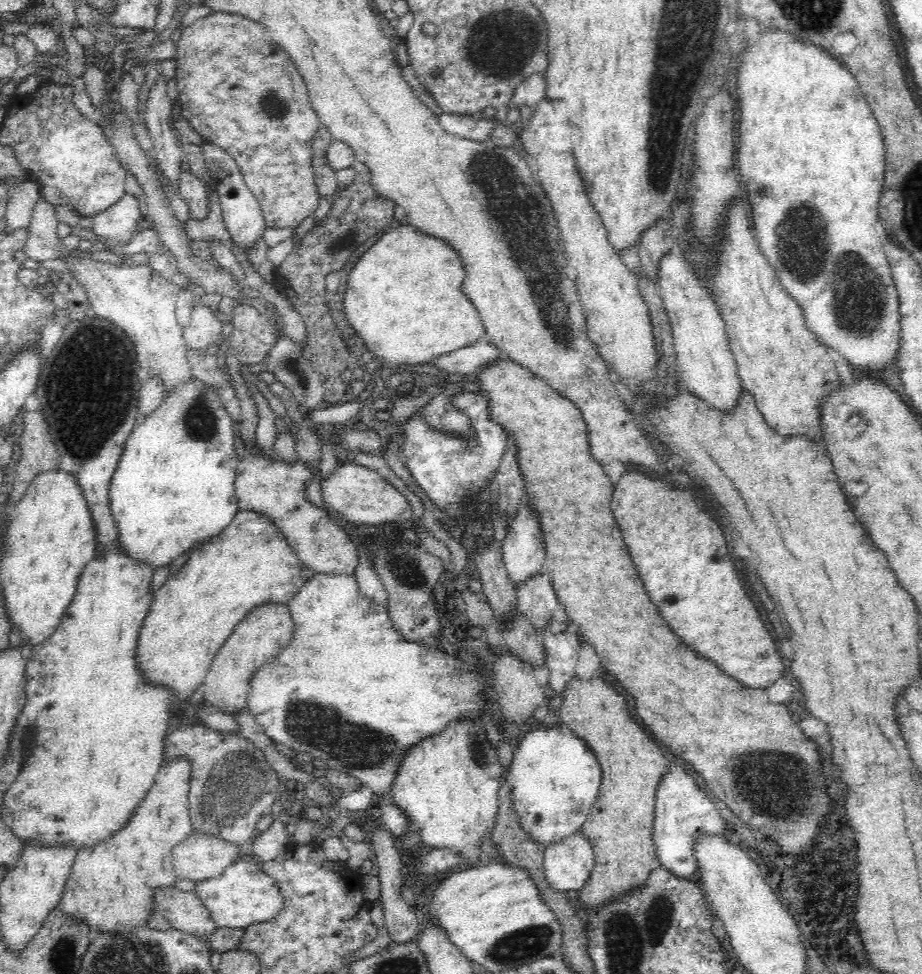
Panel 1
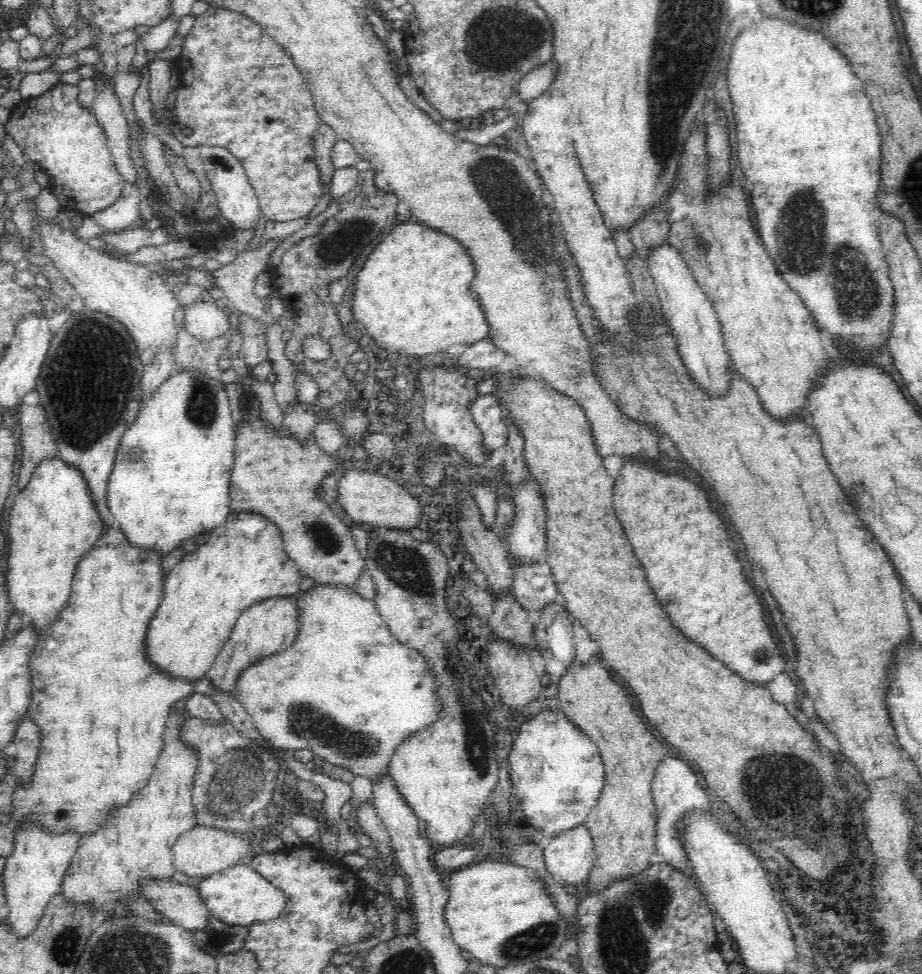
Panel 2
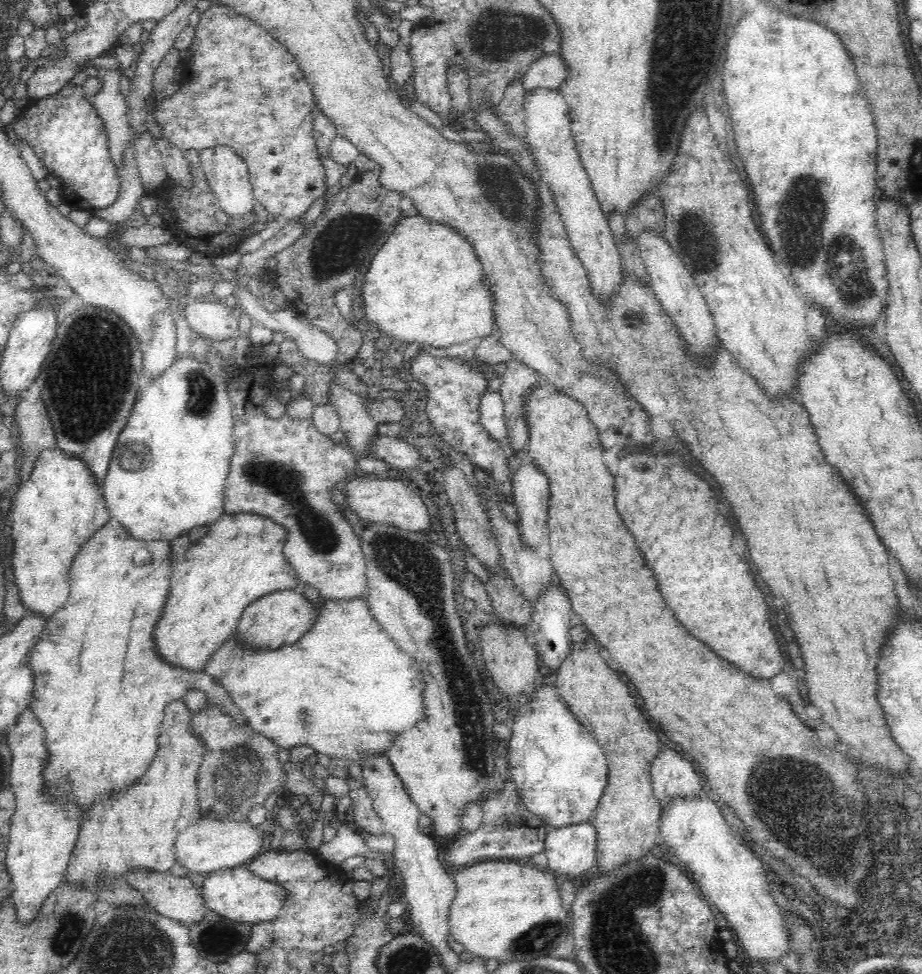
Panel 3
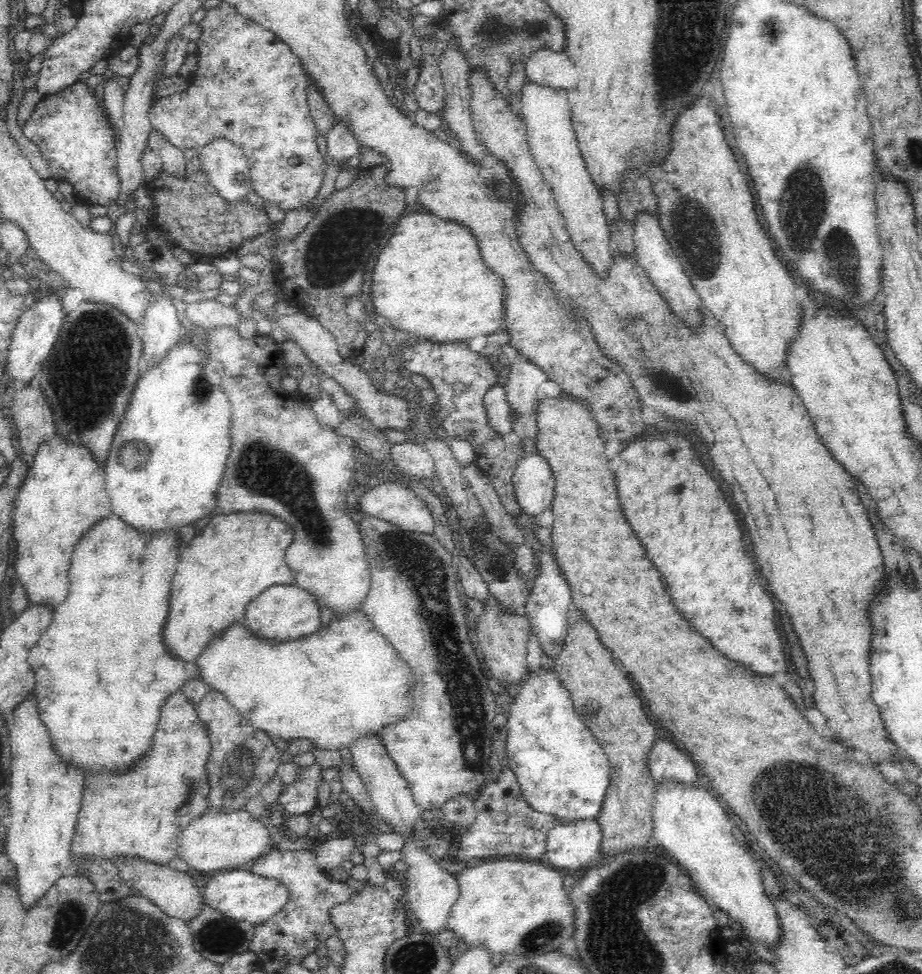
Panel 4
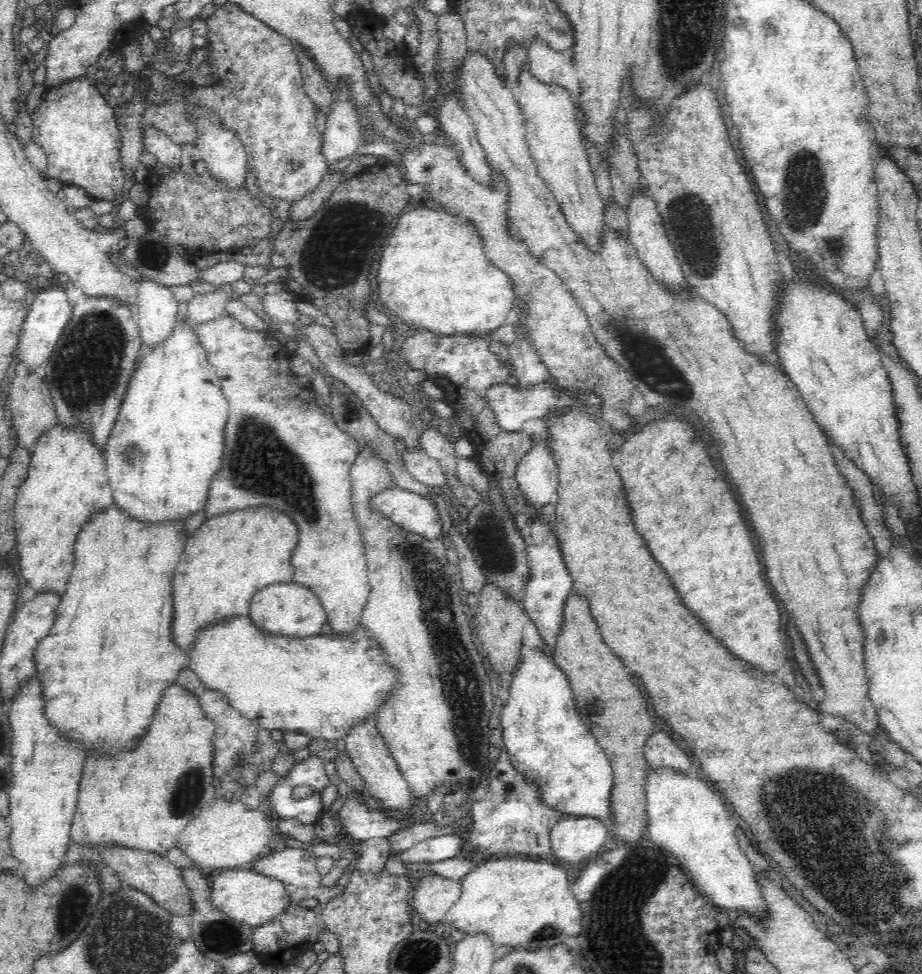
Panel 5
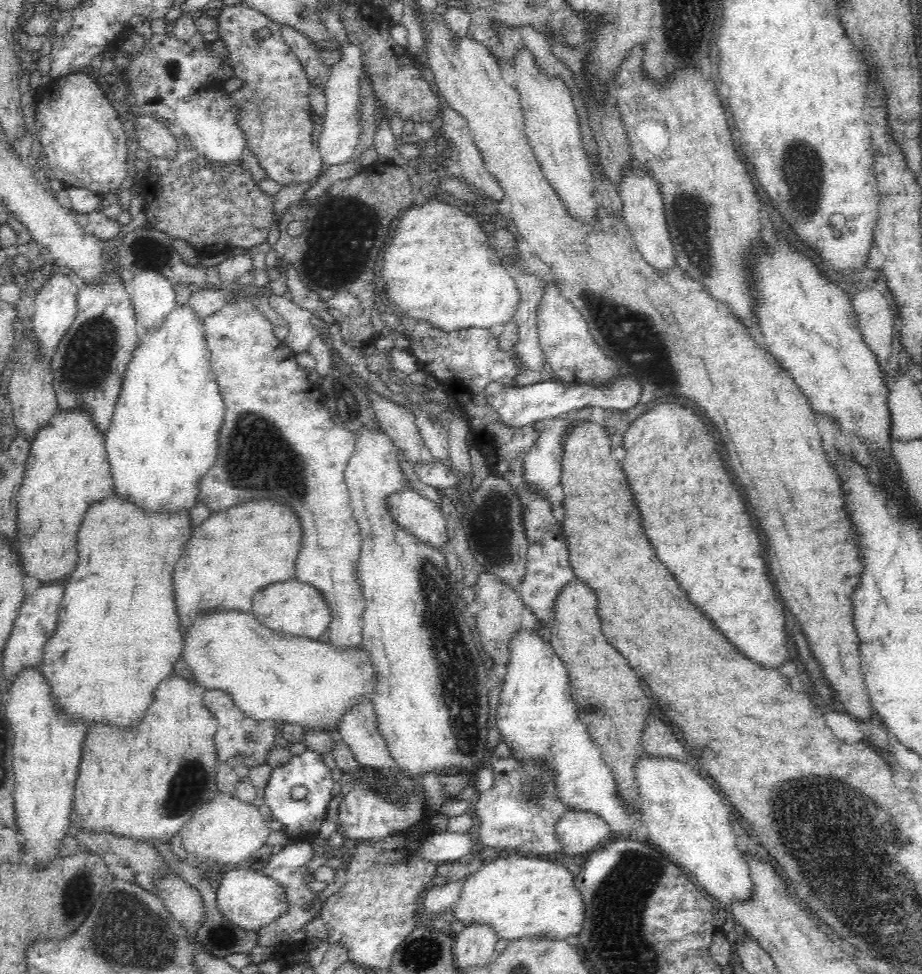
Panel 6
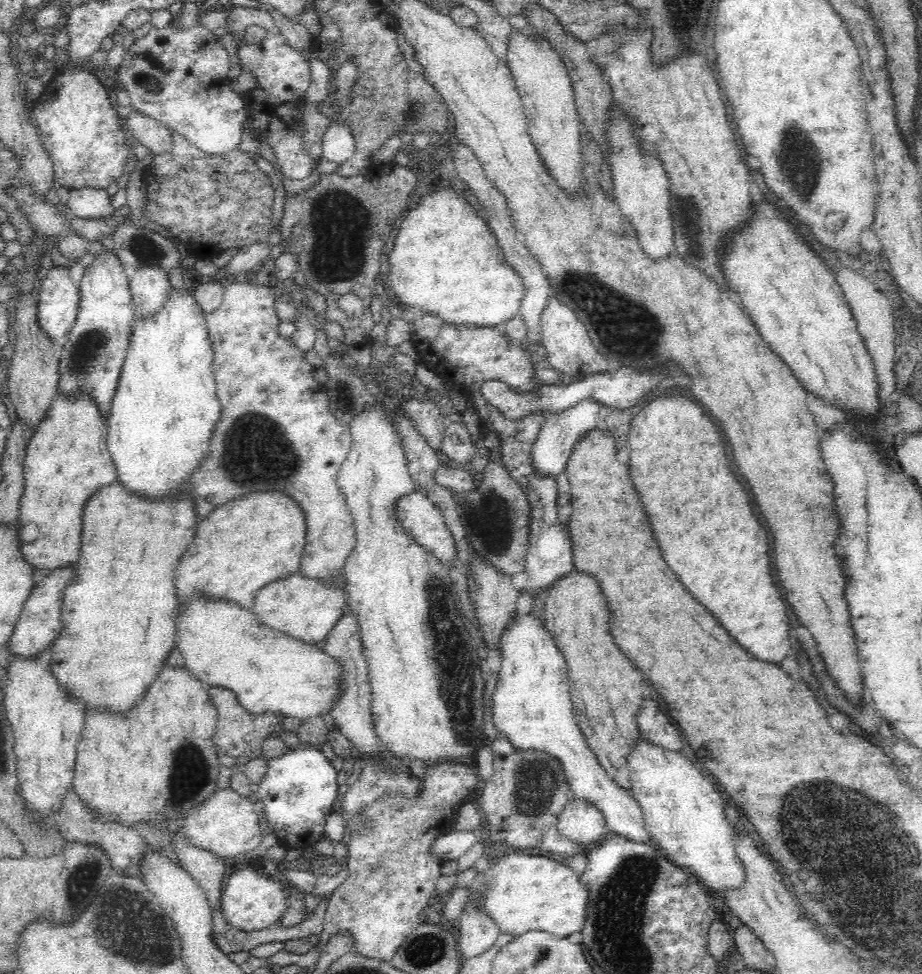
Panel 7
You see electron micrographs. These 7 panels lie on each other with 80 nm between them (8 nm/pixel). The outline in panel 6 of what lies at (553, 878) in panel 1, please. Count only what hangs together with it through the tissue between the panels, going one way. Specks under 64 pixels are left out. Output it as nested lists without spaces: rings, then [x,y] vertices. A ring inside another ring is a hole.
[[[567,808],[556,824],[558,839],[562,841],[562,854],[579,856],[594,850],[612,837],[607,822],[594,812]]]

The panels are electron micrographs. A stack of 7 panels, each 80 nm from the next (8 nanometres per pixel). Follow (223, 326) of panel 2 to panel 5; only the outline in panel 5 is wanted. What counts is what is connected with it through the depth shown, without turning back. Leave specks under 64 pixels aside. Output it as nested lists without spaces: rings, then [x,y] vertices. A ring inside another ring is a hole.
[[[217,288],[208,294],[198,294],[187,302],[187,316],[197,325],[211,321],[220,313],[226,312],[228,293],[223,288]]]

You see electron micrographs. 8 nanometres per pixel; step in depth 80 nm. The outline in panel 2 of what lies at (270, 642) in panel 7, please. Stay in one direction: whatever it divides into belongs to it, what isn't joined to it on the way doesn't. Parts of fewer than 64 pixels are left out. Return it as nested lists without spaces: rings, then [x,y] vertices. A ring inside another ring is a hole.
[[[320,585],[310,588],[308,591],[300,592],[297,598],[298,605],[301,608],[301,632],[298,634],[298,638],[288,648],[246,665],[235,678],[233,696],[242,704],[261,738],[268,741],[277,751],[308,749],[316,756],[321,756],[332,764],[348,767],[353,775],[362,775],[372,780],[376,775],[388,771],[387,766],[394,749],[409,735],[409,732],[426,727],[426,724],[430,724],[434,720],[437,706],[437,702],[432,698],[434,680],[428,674],[424,660],[416,652],[410,652],[410,650],[404,648],[392,636],[386,623],[376,612],[373,600],[365,599],[358,593],[349,590]]]

